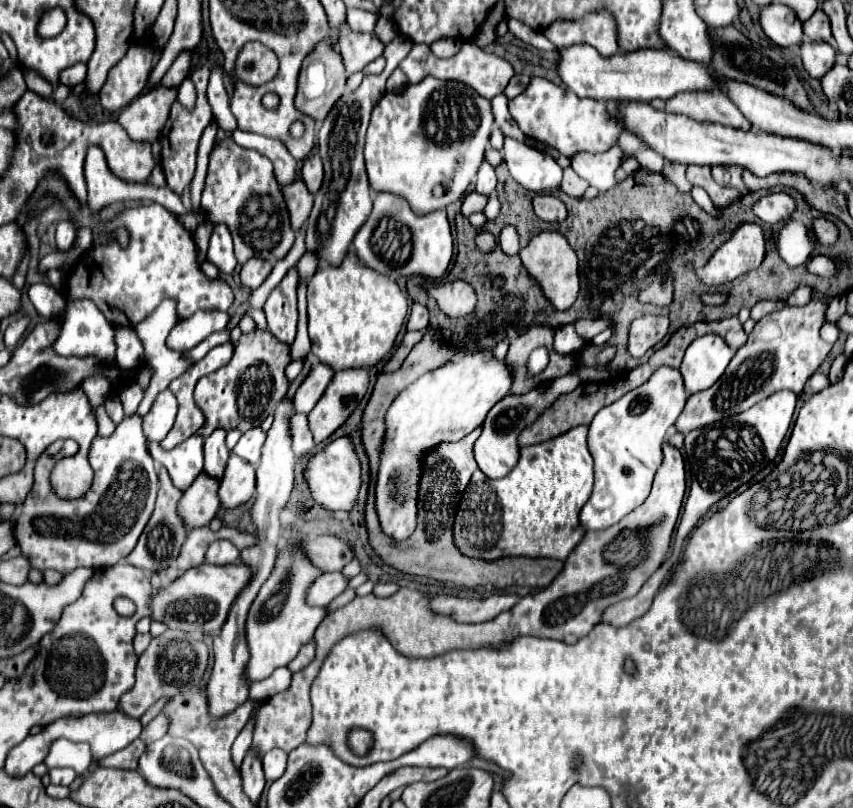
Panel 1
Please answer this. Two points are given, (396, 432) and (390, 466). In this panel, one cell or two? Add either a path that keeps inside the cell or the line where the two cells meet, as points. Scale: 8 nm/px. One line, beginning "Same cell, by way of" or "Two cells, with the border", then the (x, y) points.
Same cell, by way of (398, 448)

